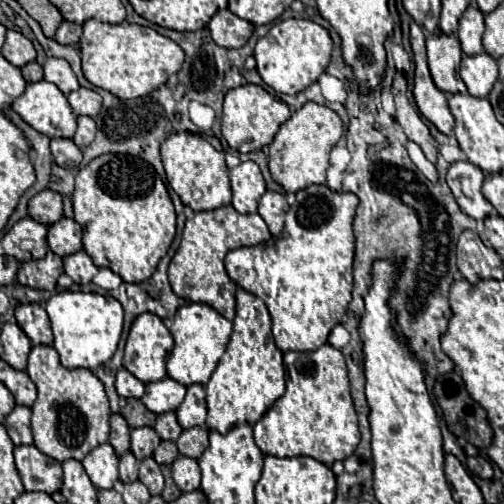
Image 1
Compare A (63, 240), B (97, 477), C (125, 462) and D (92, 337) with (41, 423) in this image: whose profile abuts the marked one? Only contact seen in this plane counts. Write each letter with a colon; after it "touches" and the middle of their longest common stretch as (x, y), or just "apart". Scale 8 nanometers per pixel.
A: apart
B: touches (94, 448)
C: apart
D: touches (64, 366)

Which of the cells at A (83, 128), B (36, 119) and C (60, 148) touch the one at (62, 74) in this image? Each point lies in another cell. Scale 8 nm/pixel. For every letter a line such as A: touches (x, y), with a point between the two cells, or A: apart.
A: apart
B: touches (56, 86)
C: apart

